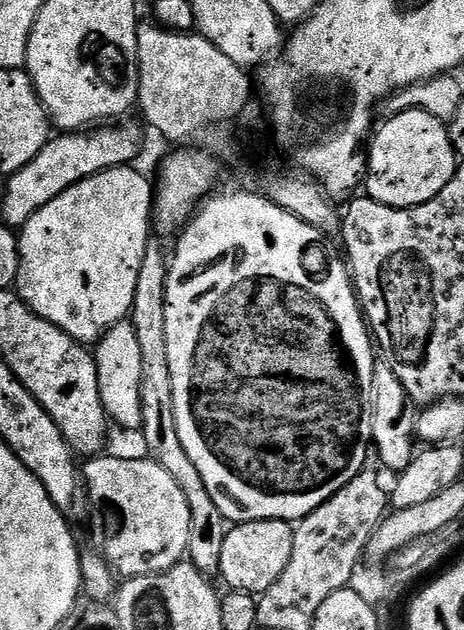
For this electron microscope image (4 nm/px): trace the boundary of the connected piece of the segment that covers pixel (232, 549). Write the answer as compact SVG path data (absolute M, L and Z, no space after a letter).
M246 521L236 523L225 532L222 543L222 567L220 577L228 584L229 590L237 593L251 593L259 595L267 589L286 571L286 563L290 563L290 551L292 550L293 526L287 521Z

